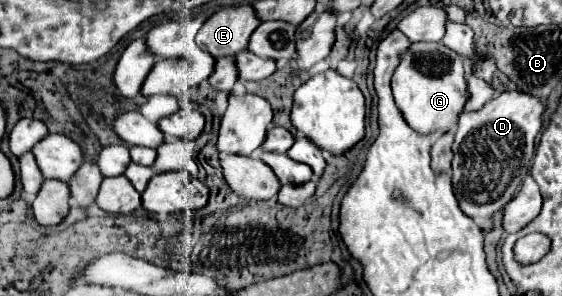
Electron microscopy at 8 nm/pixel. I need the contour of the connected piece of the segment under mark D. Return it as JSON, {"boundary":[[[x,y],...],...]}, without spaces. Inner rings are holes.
{"boundary":[[[503,92],[477,112],[459,116],[453,142],[453,192],[461,210],[473,220],[483,220],[481,230],[493,230],[493,216],[519,190],[535,154],[533,138],[541,130],[545,104],[525,92]],[[489,218],[489,220],[485,220]]]}

